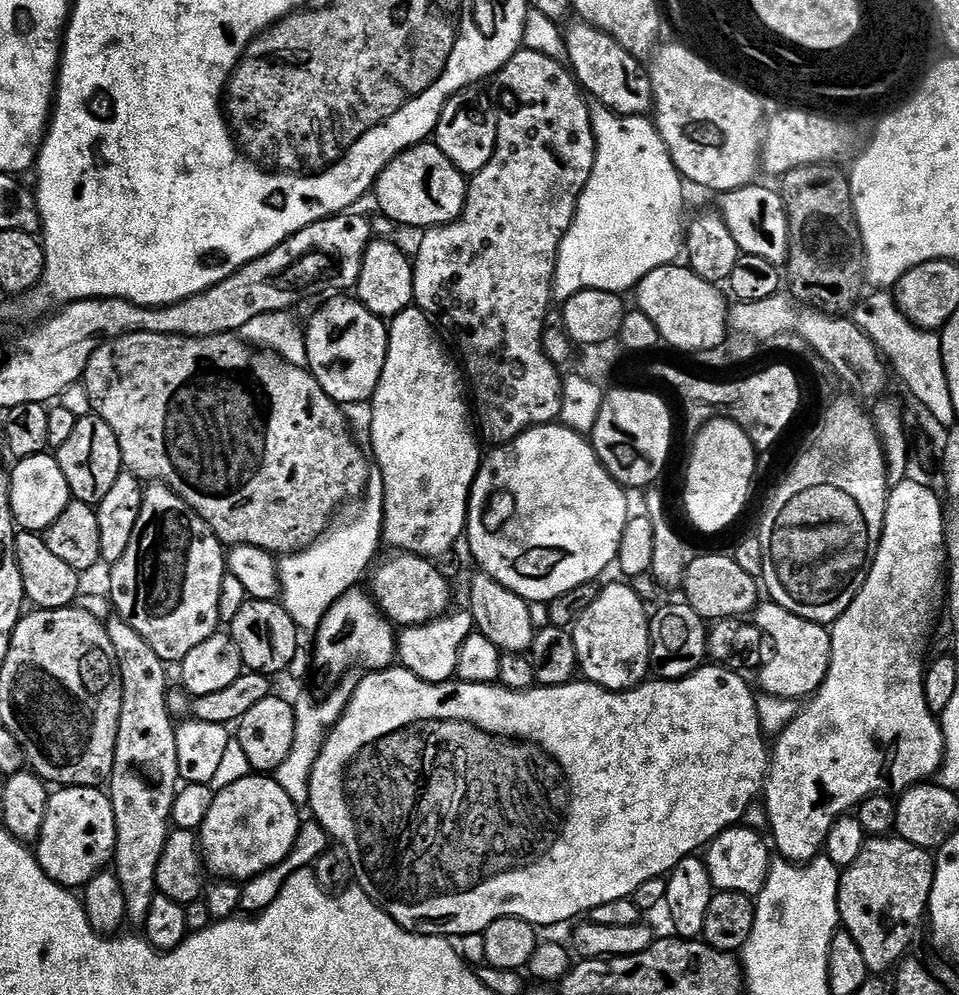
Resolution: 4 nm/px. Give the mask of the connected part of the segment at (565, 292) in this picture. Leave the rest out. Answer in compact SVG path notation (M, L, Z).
M593 103L590 108L592 114L592 133L596 139L596 157L594 166L590 170L590 178L584 189L580 191L580 200L576 204L576 213L572 219L570 230L562 238L560 249L556 255L556 273L552 279L553 301L563 302L570 299L574 294L582 290L606 290L617 294L635 289L650 270L658 270L667 264L677 263L682 256L682 241L686 235L686 215L684 216L684 188L686 181L676 168L676 164L670 158L670 150L658 134L655 123L647 115L642 116L619 116L618 113L610 111L602 104Z

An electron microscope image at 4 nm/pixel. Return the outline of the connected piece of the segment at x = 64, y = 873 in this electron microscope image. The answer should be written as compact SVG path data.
M65 785L48 797L46 818L43 819L34 855L52 881L64 888L78 890L109 865L115 855L116 842L117 822L114 821L112 799L107 791L101 787Z

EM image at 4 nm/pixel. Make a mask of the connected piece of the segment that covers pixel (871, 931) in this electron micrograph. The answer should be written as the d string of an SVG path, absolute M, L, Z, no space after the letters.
M895 834L880 836L877 840L865 839L862 854L854 858L850 867L841 871L838 890L840 923L843 931L848 932L854 942L858 942L858 950L862 950L862 958L866 958L869 973L884 974L887 968L895 969L909 955L908 947L911 946L920 923L923 925L926 920L933 871L934 856L929 849L914 846Z

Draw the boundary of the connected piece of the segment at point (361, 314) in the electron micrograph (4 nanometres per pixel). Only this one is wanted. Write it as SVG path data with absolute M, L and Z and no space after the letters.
M336 294L333 300L328 300L312 316L308 328L304 332L305 346L308 351L307 369L311 372L326 390L331 400L335 400L341 406L347 404L360 404L371 401L372 395L376 393L378 382L382 378L382 366L386 366L386 350L388 349L388 324L374 313L359 299L347 300L347 295Z

